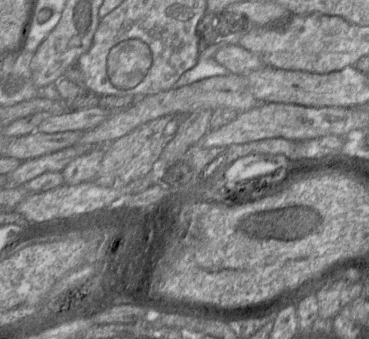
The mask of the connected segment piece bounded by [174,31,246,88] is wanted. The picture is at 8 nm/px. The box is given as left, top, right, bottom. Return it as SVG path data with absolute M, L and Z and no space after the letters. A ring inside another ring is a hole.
M238 31L226 36L219 36L217 42L200 50L198 61L194 67L182 74L175 83L175 88L180 88L214 76L225 76L230 72L215 60L216 52L226 45L238 45L246 31Z

